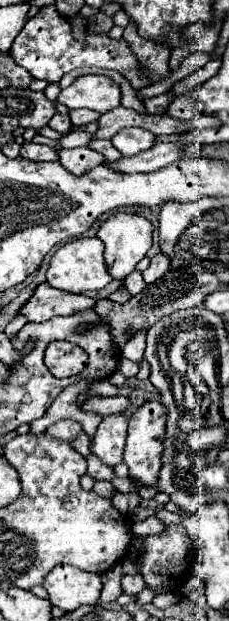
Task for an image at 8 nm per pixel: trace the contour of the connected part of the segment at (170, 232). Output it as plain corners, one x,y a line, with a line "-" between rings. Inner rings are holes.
167,201
161,207
159,215
159,247
161,253
167,253
167,257
175,257
175,241
179,241
181,233
187,229
193,217
197,217
203,211
201,203
179,203
179,201

